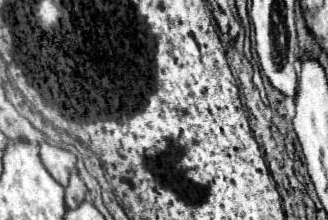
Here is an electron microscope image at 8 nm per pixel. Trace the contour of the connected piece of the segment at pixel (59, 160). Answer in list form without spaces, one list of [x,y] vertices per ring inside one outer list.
[[[41,143],[41,161],[45,165],[45,169],[51,173],[51,177],[61,183],[63,187],[67,187],[69,183],[69,171],[75,169],[75,161],[77,157],[61,147],[49,145],[49,143]]]

